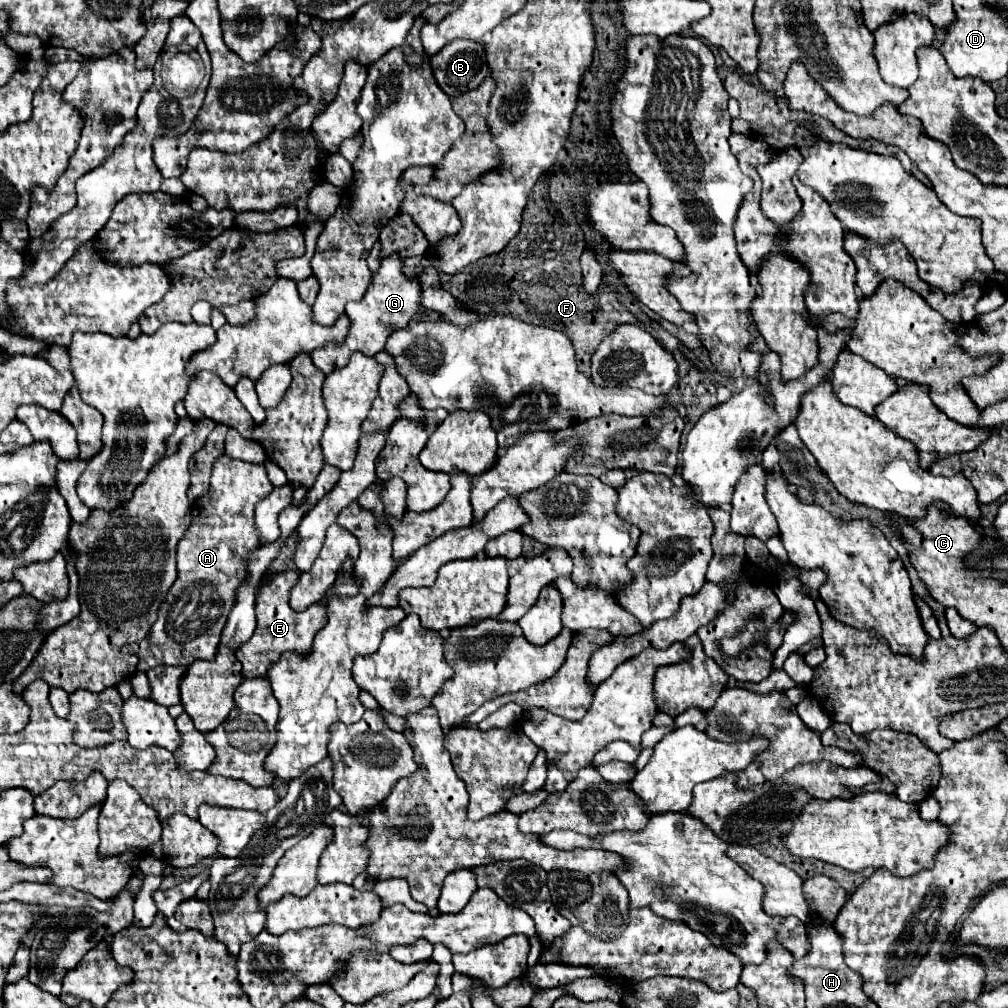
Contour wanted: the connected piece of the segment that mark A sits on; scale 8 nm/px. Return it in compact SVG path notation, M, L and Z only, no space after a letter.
M224 454L212 464L212 470L210 492L196 500L192 524L178 542L178 578L160 604L156 624L146 640L122 648L124 654L138 656L140 672L160 664L190 666L194 660L214 660L238 584L246 578L246 556L262 546L254 528L254 506L274 488L266 468Z

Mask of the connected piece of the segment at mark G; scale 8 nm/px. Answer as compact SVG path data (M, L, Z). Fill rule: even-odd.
M388 256L382 260L380 268L372 274L372 282L360 302L348 302L346 304L346 316L350 320L350 332L342 344L326 344L320 350L314 350L312 362L318 370L324 374L330 374L332 370L346 366L352 352L362 352L366 356L376 356L384 350L384 344L388 336L394 330L402 330L408 326L408 322L414 318L414 314L420 308L420 284L416 280L408 280L402 274L402 260L400 256Z

